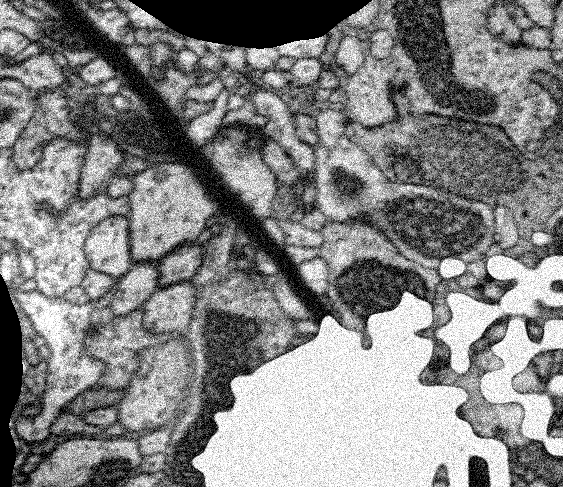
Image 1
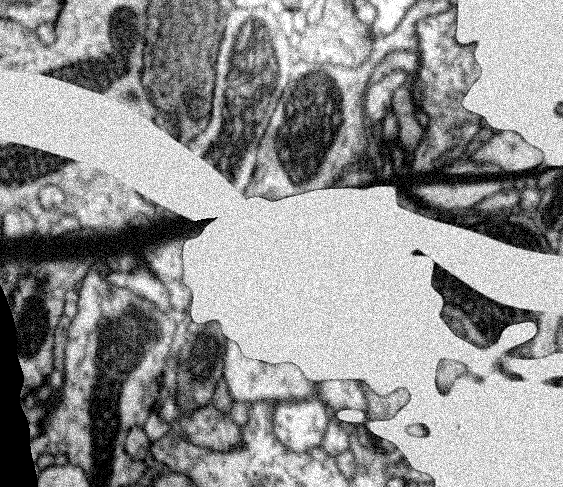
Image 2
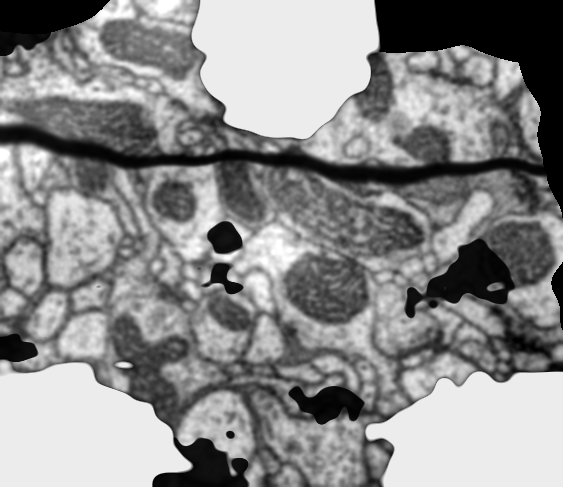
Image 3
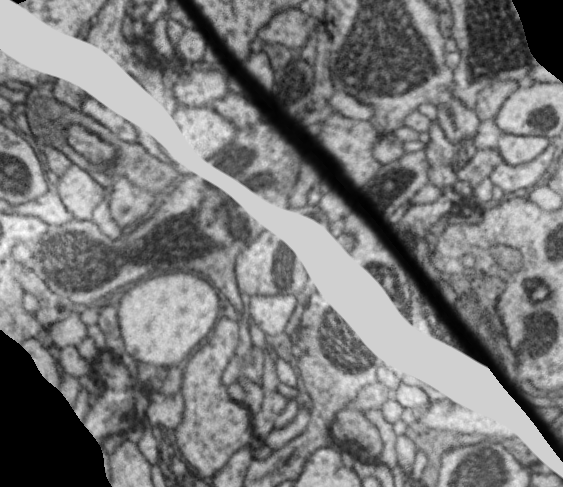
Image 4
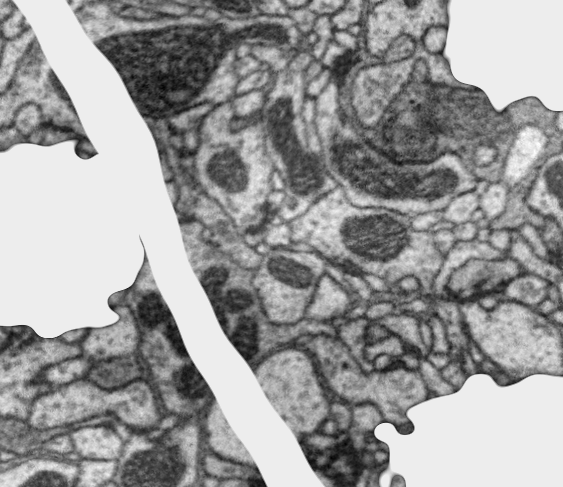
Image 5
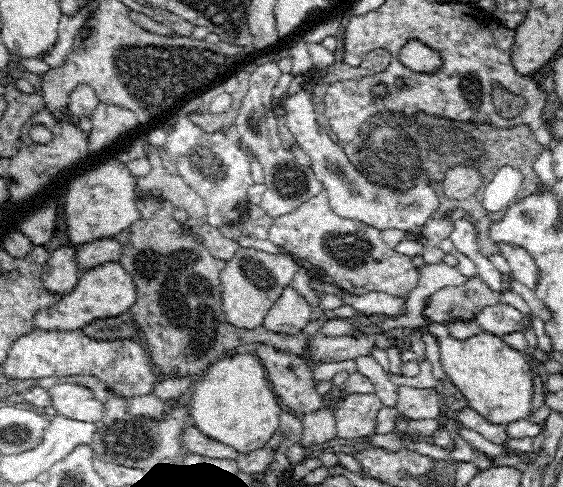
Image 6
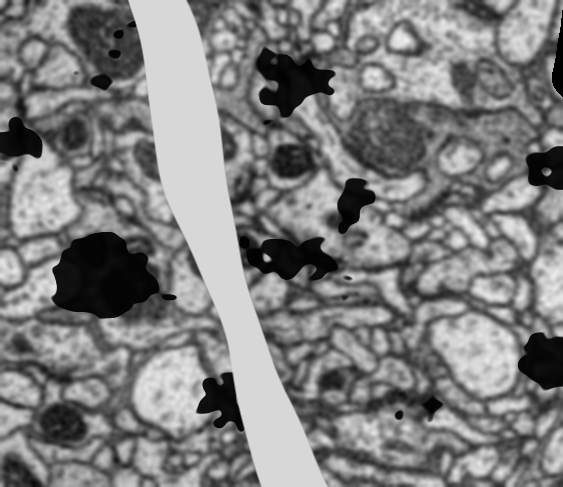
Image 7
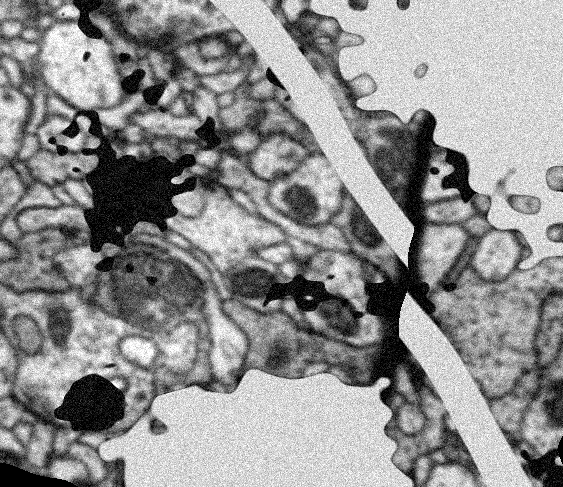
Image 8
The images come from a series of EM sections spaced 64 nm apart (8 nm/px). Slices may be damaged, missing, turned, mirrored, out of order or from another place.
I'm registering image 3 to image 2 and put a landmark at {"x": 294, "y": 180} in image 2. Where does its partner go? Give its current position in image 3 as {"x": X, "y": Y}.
{"x": 285, "y": 275}

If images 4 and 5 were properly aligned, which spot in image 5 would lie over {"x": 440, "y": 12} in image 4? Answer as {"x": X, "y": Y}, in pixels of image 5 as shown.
{"x": 152, "y": 6}

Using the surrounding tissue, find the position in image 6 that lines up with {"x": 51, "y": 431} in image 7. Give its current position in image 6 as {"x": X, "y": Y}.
{"x": 114, "y": 452}

